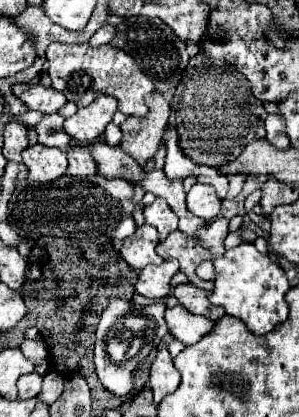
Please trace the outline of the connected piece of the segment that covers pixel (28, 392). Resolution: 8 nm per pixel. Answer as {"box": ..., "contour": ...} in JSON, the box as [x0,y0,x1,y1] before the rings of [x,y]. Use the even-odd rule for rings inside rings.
{"box":[17,373,43,401],"contour":[[[39,373],[23,375],[23,377],[17,381],[17,387],[19,387],[19,395],[17,395],[17,399],[27,401],[27,399],[37,397],[39,391],[41,391],[41,383],[43,383],[43,377],[41,377]]]}

